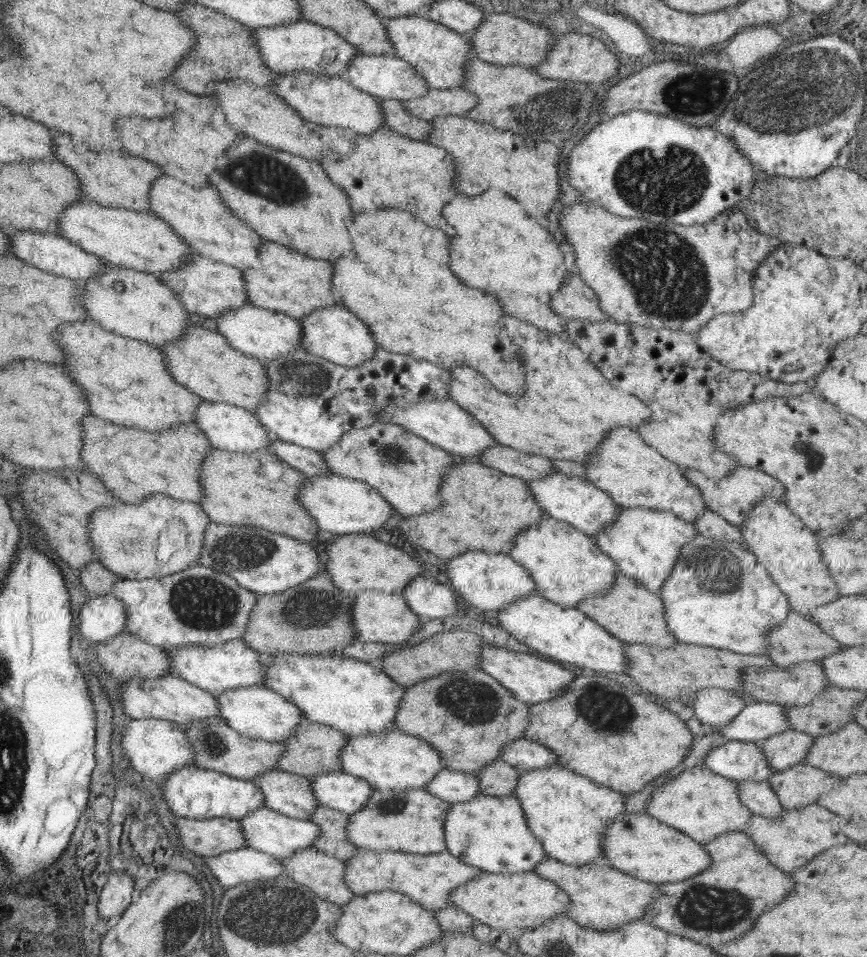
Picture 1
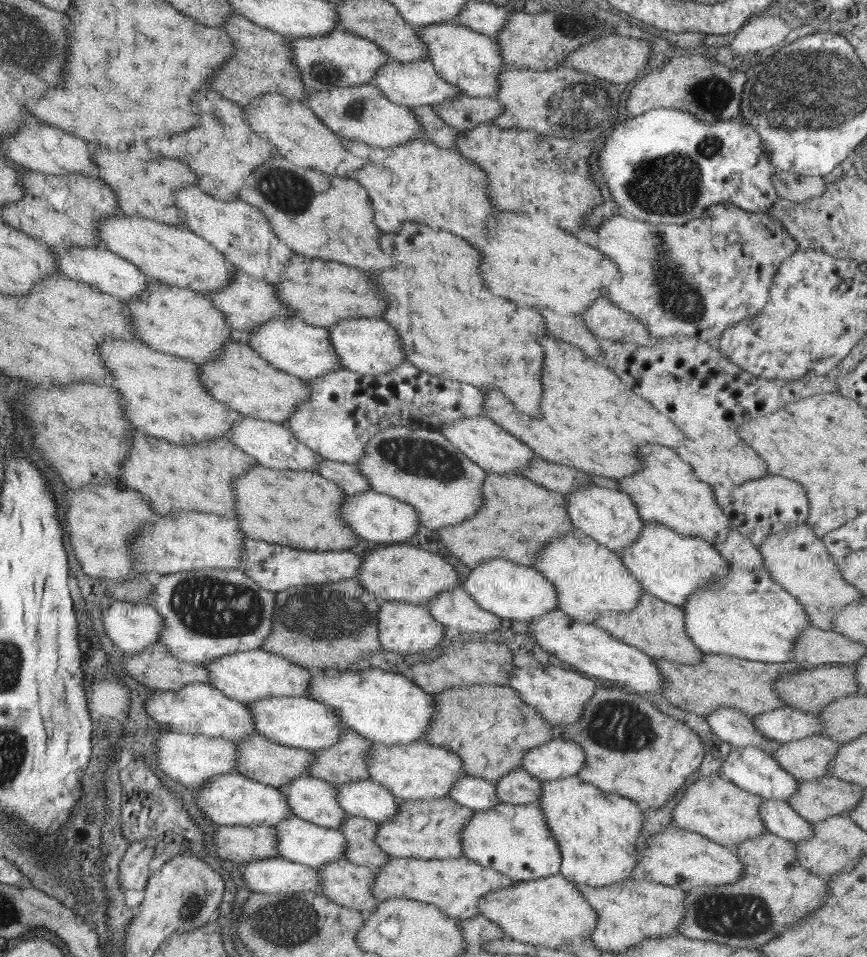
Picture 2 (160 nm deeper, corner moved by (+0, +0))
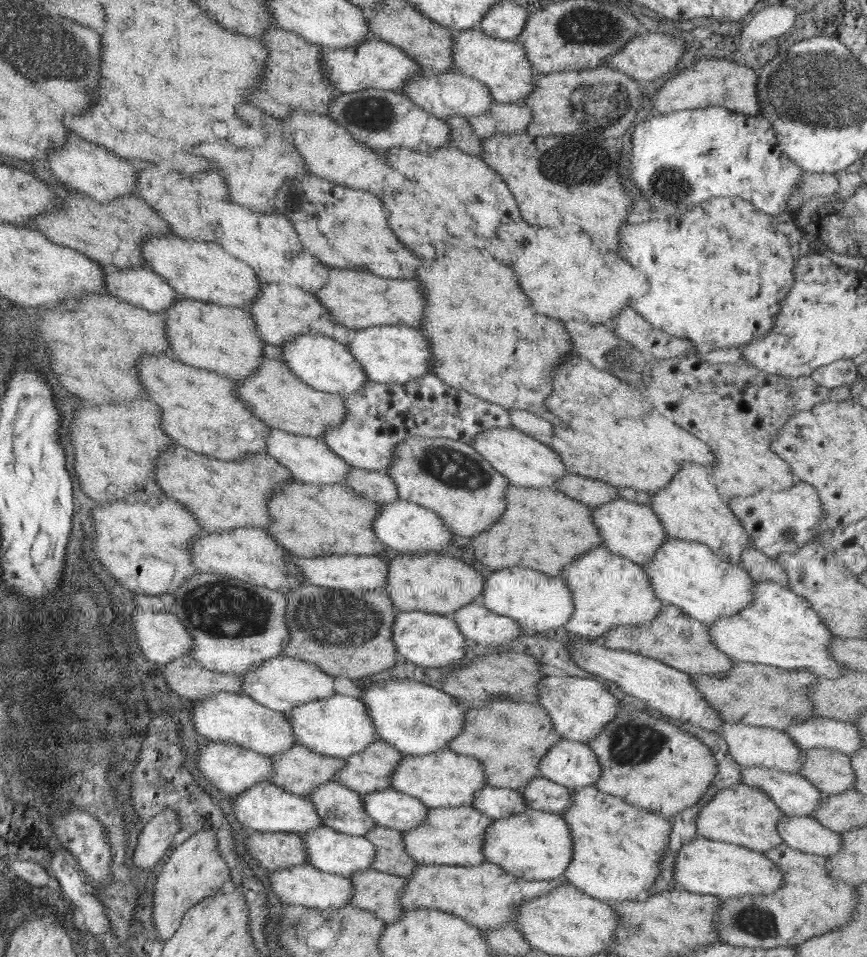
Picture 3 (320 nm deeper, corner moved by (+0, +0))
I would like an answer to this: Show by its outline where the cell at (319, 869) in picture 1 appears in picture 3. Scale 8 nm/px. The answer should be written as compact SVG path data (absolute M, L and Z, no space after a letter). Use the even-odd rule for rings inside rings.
M370 868L355 872L349 879L355 887L350 905L372 911L386 924L394 922L403 914L401 892L407 884L405 877Z

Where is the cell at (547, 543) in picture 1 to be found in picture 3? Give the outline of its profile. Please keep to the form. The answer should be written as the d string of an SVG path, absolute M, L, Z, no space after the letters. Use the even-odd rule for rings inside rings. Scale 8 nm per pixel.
M604 545L597 546L586 554L581 554L574 562L566 565L560 571L559 577L570 589L572 602L574 602L572 617L564 626L572 636L598 641L602 640L604 635L614 629L615 626L648 626L658 617L660 607L663 604L654 596L652 584L650 584L644 569L629 558L614 554Z

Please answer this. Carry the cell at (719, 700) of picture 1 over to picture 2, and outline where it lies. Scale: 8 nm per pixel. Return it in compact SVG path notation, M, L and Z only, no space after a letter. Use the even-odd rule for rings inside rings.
M729 707L716 709L705 719L713 732L722 741L728 742L732 748L757 746L772 756L779 746L768 737L763 737L763 734L757 731L752 718L740 710Z

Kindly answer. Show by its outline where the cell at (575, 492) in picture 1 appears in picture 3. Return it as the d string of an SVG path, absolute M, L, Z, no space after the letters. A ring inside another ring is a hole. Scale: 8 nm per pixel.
M619 497L592 508L592 512L594 524L600 531L604 546L614 554L629 558L640 566L653 560L656 551L669 538L669 534L662 527L650 504L639 504Z

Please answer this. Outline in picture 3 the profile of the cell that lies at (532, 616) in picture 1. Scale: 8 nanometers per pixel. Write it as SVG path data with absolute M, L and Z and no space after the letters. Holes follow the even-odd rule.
M572 635L569 638L568 650L571 651L571 657L578 666L597 674L606 684L608 682L618 684L622 694L628 694L636 702L642 702L644 706L648 706L646 709L651 713L676 721L689 722L692 726L700 726L702 730L708 732L720 732L719 728L724 720L716 710L708 706L708 702L704 702L705 698L695 687L688 673L636 652L610 649L604 646L601 640L587 639ZM585 640L588 644L583 644Z

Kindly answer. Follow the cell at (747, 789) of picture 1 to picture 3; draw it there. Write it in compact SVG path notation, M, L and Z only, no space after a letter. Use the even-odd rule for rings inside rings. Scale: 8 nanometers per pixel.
M790 816L779 818L778 832L788 847L806 854L832 856L842 847L841 833L825 827L814 816Z

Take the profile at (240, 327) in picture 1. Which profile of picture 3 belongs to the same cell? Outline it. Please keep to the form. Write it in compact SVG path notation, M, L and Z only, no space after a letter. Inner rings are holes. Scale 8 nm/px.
M299 334L280 347L282 348L281 357L288 368L316 390L342 396L358 392L370 381L367 373L360 366L359 359L351 353L348 346L332 337L328 338L323 334Z

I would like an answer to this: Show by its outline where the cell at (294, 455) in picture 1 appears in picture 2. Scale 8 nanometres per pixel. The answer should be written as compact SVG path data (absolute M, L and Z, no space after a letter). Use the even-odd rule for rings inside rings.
M323 459L316 472L332 482L339 483L347 494L360 494L371 489L370 481L365 474L352 463Z

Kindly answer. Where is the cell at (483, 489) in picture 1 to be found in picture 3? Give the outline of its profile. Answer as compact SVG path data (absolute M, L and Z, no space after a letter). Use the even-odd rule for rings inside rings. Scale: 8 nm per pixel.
M509 485L505 492L505 513L490 528L473 537L472 548L478 562L490 571L519 565L559 577L560 571L581 554L604 545L589 506L556 488L526 488Z

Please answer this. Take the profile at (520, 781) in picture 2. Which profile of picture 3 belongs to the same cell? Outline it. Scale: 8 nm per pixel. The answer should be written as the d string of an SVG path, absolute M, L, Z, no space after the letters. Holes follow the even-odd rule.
M535 777L521 789L529 808L558 815L573 803L571 789L544 777Z

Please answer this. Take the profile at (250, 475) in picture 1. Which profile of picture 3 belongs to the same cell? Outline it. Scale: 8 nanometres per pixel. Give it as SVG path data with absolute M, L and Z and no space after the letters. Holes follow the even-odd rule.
M292 479L281 490L273 492L267 502L273 522L266 530L290 554L300 558L318 558L330 555L383 555L385 544L376 536L374 522L381 511L381 503L368 499L346 484L312 484Z

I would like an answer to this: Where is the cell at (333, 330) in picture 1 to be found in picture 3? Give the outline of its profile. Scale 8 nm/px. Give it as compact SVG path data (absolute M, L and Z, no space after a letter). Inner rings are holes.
M369 326L358 328L348 348L367 373L367 378L380 384L406 384L431 373L431 342L420 329L404 326Z

